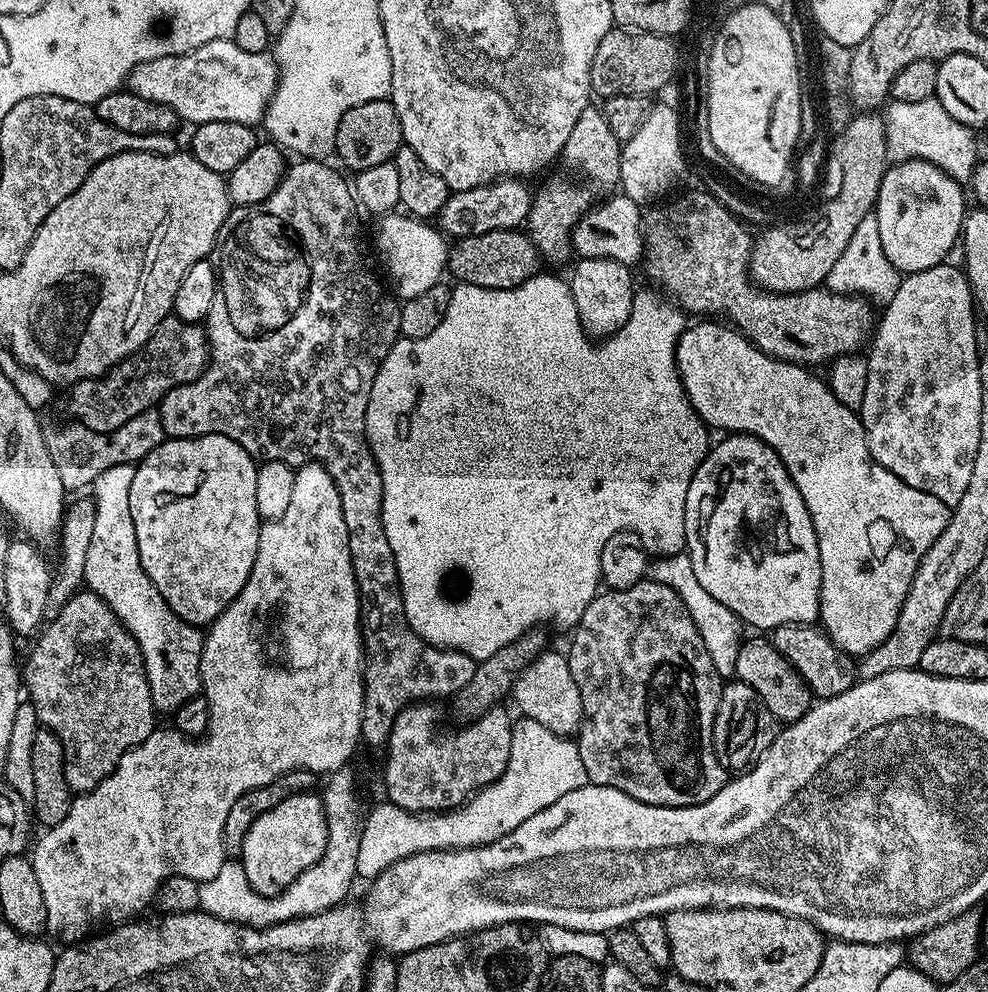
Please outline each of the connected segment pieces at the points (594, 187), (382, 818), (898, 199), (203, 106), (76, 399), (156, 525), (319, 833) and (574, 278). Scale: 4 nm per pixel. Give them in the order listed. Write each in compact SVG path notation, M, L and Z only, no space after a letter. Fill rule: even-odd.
M599 107L582 110L562 153L562 161L576 176L584 180L548 180L532 197L526 234L534 242L536 251L545 261L560 264L573 255L572 232L576 223L601 198L607 197L620 183L620 154L622 142L618 139ZM614 187L614 188L612 188ZM612 188L612 189L611 189ZM600 196L600 197L599 197Z
M524 720L524 736L513 735L510 746L510 762L506 762L506 770L502 778L498 778L490 786L480 789L465 804L459 808L451 808L449 812L422 812L413 814L402 810L397 804L381 802L376 805L363 819L358 842L357 877L365 876L371 882L402 858L413 856L419 852L443 852L445 850L459 850L462 848L478 848L482 844L492 844L498 838L510 834L526 818L534 818L538 810L546 810L562 794L570 794L570 790L578 790L588 783L586 766L582 766L582 754L579 743L575 739L554 734L554 730L546 730L539 722Z
M902 160L893 163L886 169L884 177L882 178L882 186L878 190L874 215L878 218L878 234L882 238L882 251L885 252L886 258L890 258L892 265L895 266L901 274L917 272L918 270L930 270L930 266L938 266L949 259L948 251L950 251L955 244L957 247L958 241L961 239L964 218L966 215L966 207L964 208L964 194L966 198L966 192L964 188L964 192L960 188L963 188L961 181L950 178L938 166L934 166L925 160Z
M230 39L206 42L186 54L142 62L126 84L134 94L170 106L181 121L189 120L192 126L206 122L242 122L256 126L263 121L277 79L276 61L267 51L250 53Z
M168 315L152 337L132 356L120 360L103 376L79 380L68 392L68 412L73 421L98 432L116 431L130 418L159 405L167 392L194 382L208 364L208 334L200 324Z
M206 434L181 440L165 439L147 457L136 464L134 482L130 482L130 518L134 518L134 538L138 538L138 558L150 582L158 586L158 594L162 594L170 610L174 610L174 614L178 614L178 618L182 618L187 624L197 626L212 624L220 617L222 610L226 610L226 606L230 606L230 602L238 598L242 586L246 586L246 578L250 576L250 570L254 564L254 554L258 552L258 534L262 523L258 514L258 502L254 499L258 487L257 467L257 461L250 453L242 450L242 446L234 442L234 438L226 438L222 434Z
M315 791L299 792L287 796L278 802L278 806L253 820L250 830L246 830L238 861L246 870L246 878L254 891L264 896L276 896L322 858L327 836L327 816L321 797Z
M606 258L580 260L570 275L574 306L578 306L578 318L584 331L593 338L607 338L616 332L632 317L633 269L622 262Z

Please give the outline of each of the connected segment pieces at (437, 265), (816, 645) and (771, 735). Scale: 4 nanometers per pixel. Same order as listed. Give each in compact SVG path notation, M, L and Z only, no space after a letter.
M388 214L381 220L384 221L381 222L380 229L376 232L376 248L380 251L380 260L384 263L389 278L392 279L393 286L391 285L391 287L394 289L395 295L401 301L409 300L426 290L430 290L430 286L441 283L443 276L440 275L445 275L448 267L450 244L439 227L432 225L431 228L428 225L431 223L420 218L413 218L407 214Z
M784 624L781 628L771 629L770 639L786 662L790 662L793 670L806 682L813 697L822 700L834 698L851 688L858 679L858 668L853 657L841 652L828 633L819 627L812 624Z
M738 679L725 683L712 731L712 745L720 765L725 770L739 774L751 768L761 754L772 745L777 731L778 722L774 714L770 714L770 710L764 705L762 698L758 698L755 690Z

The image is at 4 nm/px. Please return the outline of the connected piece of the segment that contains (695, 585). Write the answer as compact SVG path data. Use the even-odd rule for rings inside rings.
M687 551L675 552L673 556L657 556L649 563L646 573L647 579L658 582L662 586L670 586L678 598L682 598L684 609L694 618L694 626L698 626L698 634L702 634L702 642L706 646L706 654L710 654L710 662L714 662L714 670L718 670L721 678L732 678L736 675L738 650L742 643L740 628L742 621L734 613L726 610L718 598L711 596L703 586L698 583L694 574L694 566L690 562Z

